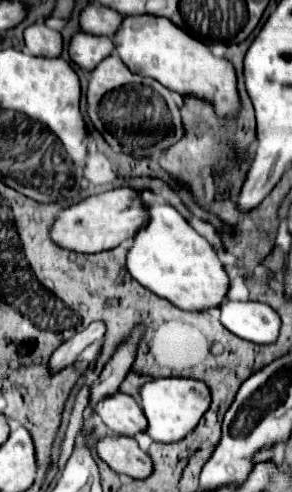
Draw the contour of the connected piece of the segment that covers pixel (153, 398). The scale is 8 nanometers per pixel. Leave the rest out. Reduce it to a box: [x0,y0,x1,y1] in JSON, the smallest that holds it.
[140,378,210,442]

